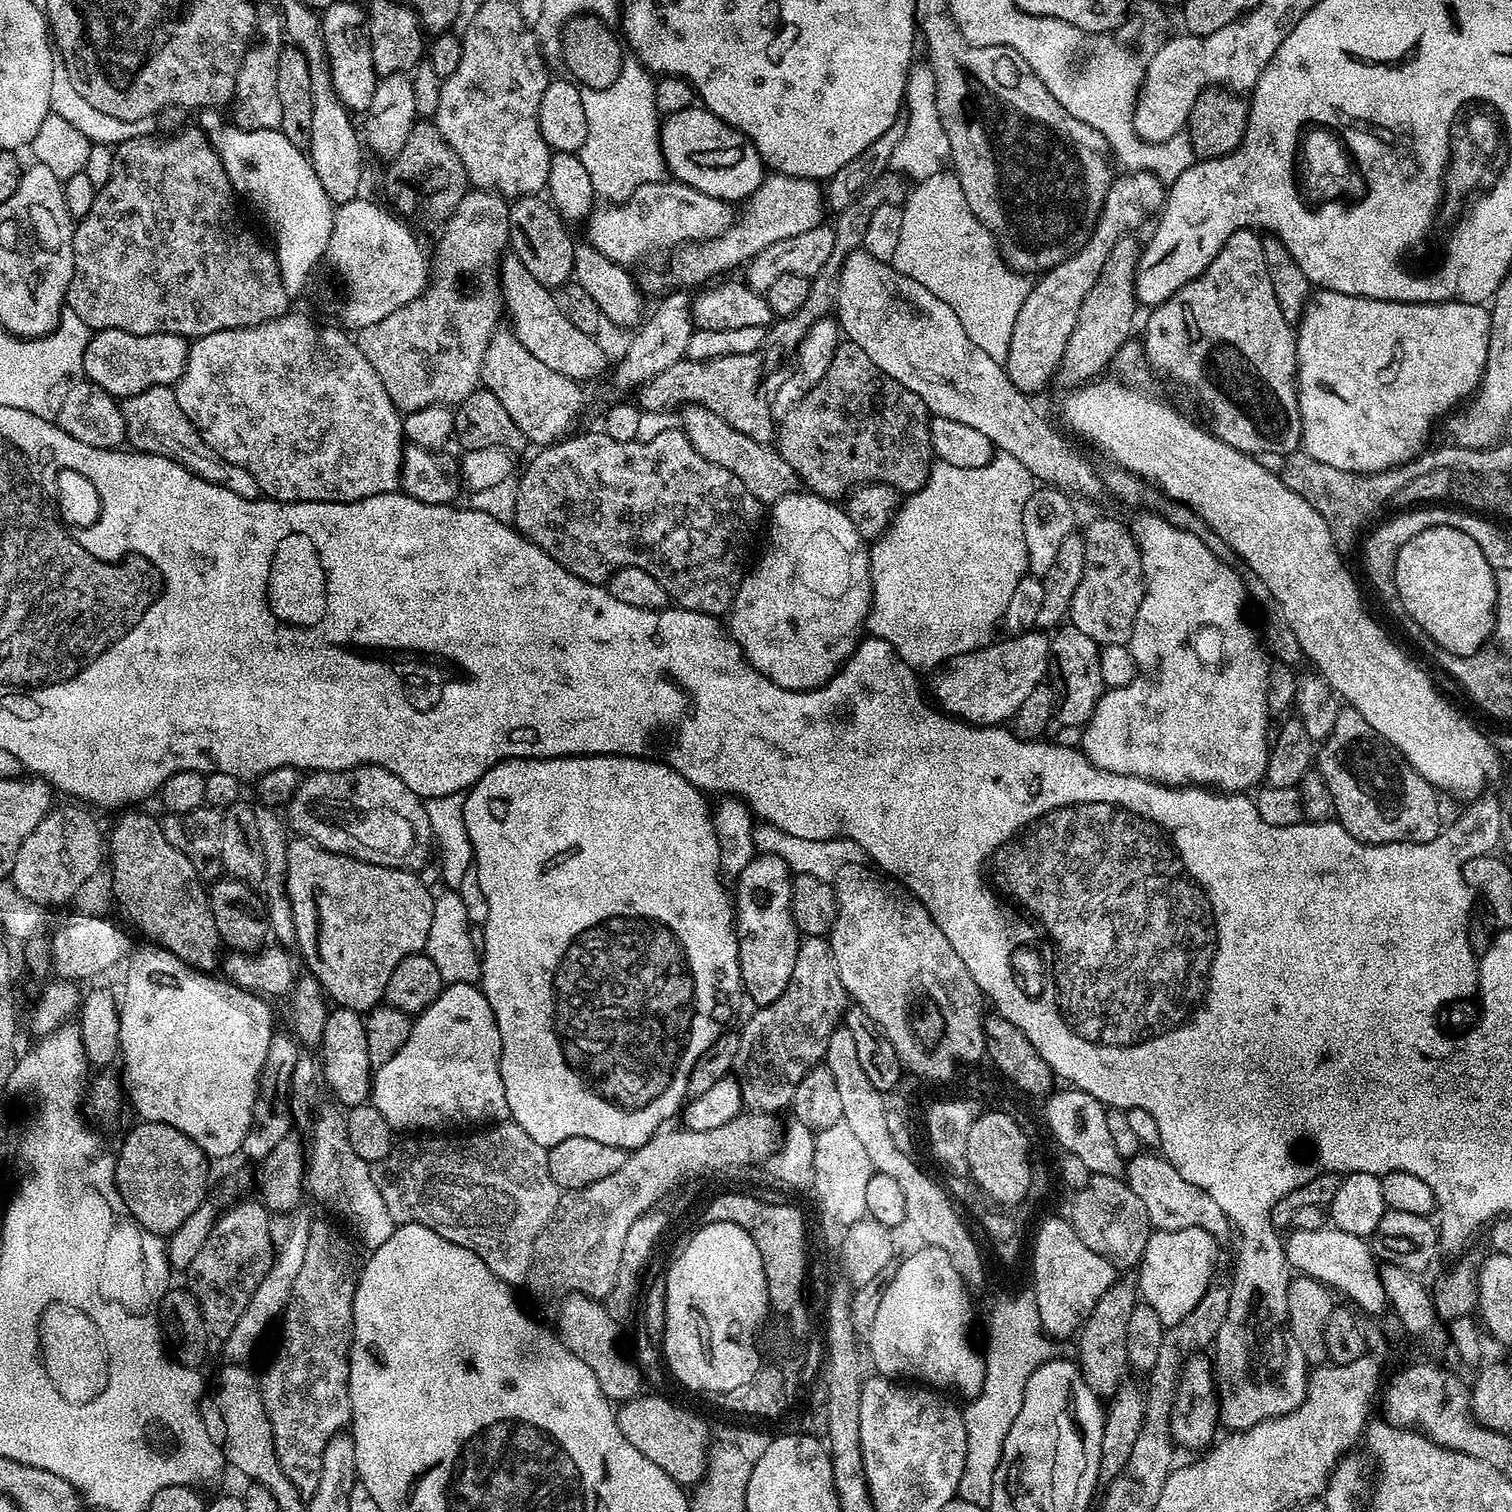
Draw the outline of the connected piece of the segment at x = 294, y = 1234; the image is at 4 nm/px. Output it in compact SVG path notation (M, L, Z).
M296 1220L292 1224L292 1229L288 1232L288 1237L284 1241L279 1241L278 1251L275 1253L270 1270L262 1282L258 1282L258 1290L250 1294L250 1302L246 1310L234 1322L234 1330L230 1330L228 1336L223 1337L224 1352L227 1359L234 1364L244 1364L256 1352L256 1347L260 1344L260 1339L264 1336L264 1331L268 1328L268 1323L275 1321L284 1310L284 1304L288 1301L288 1294L294 1284L294 1278L298 1276L298 1270L302 1270L302 1258L306 1256L306 1238L308 1237L309 1221Z

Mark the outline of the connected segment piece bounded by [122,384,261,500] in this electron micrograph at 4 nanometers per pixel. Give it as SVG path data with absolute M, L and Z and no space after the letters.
M169 385L154 386L142 390L142 394L127 397L123 401L124 421L128 431L127 443L137 452L149 452L151 456L169 456L183 468L188 468L211 484L222 486L238 498L255 500L261 495L258 482L250 470L237 464L226 462L209 444L200 437L200 431L186 418L186 414L176 405L175 391Z

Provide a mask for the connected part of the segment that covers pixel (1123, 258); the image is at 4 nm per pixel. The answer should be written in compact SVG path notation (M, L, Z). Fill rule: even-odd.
M1129 234L1114 242L1106 258L1106 266L1102 266L1102 274L1098 274L1094 286L1090 286L1090 294L1082 298L1078 322L1074 322L1070 342L1056 368L1055 383L1083 386L1097 379L1103 373L1100 371L1115 361L1120 347L1129 343L1132 319L1136 316L1136 308L1138 309L1136 273L1142 251L1141 245L1139 243L1136 245L1134 237L1135 235Z

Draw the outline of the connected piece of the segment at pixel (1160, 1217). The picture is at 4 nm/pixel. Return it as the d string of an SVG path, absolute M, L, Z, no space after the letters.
M1137 1154L1131 1157L1126 1164L1126 1179L1134 1194L1142 1198L1142 1206L1146 1206L1153 1229L1201 1228L1218 1242L1224 1242L1228 1235L1233 1235L1234 1225L1226 1218L1226 1214L1222 1214L1218 1202L1214 1202L1206 1190L1198 1190L1194 1182L1186 1182L1186 1178L1182 1178L1182 1174L1178 1174L1178 1170L1174 1170L1172 1163L1163 1155Z

